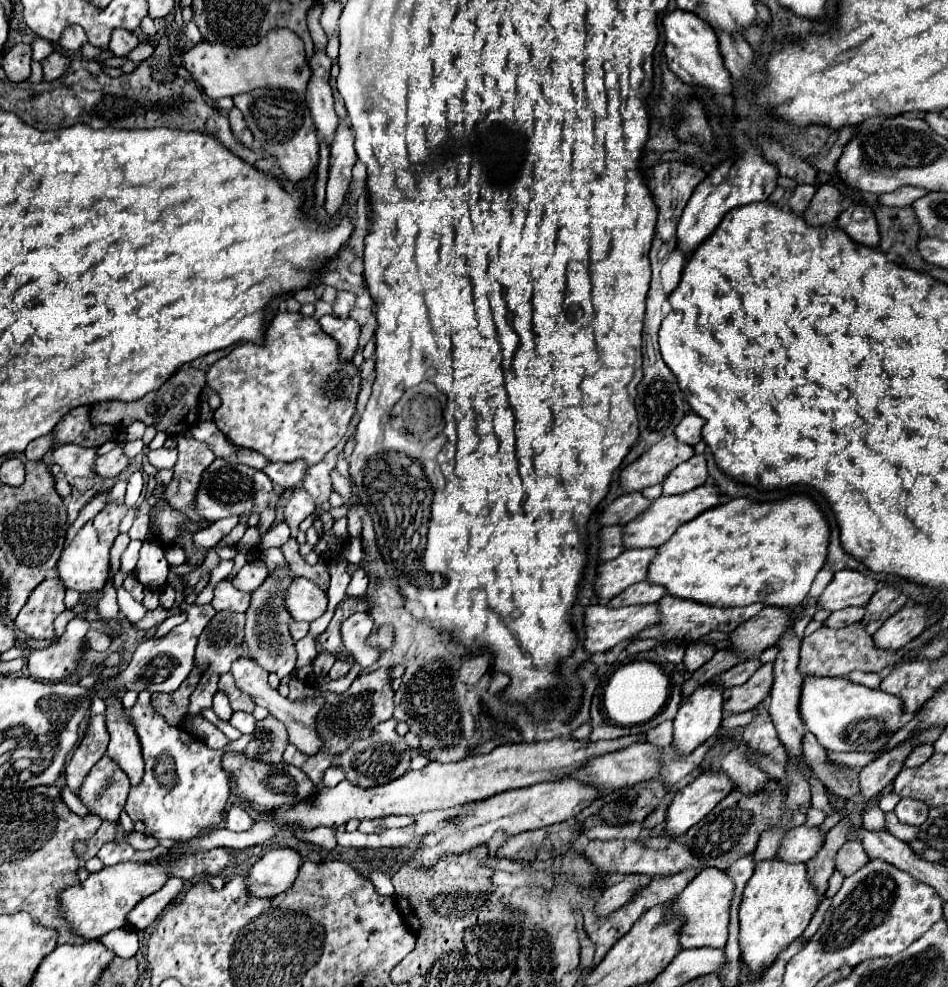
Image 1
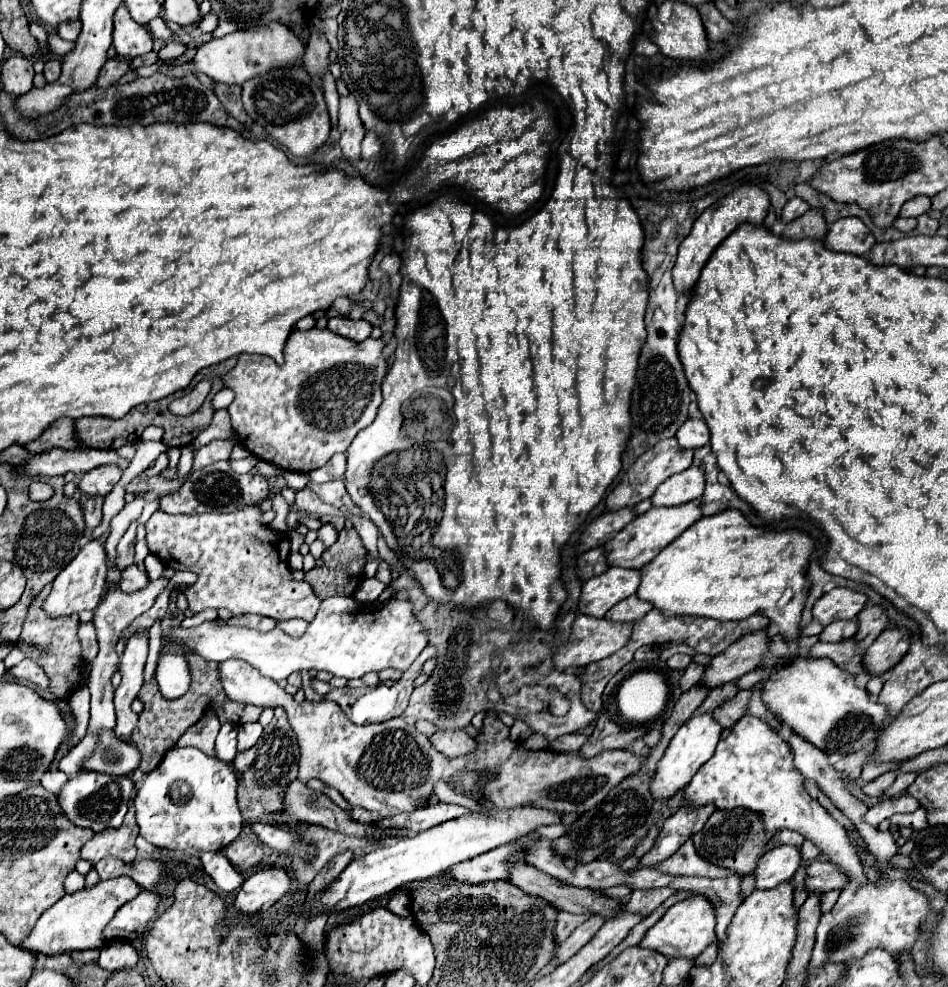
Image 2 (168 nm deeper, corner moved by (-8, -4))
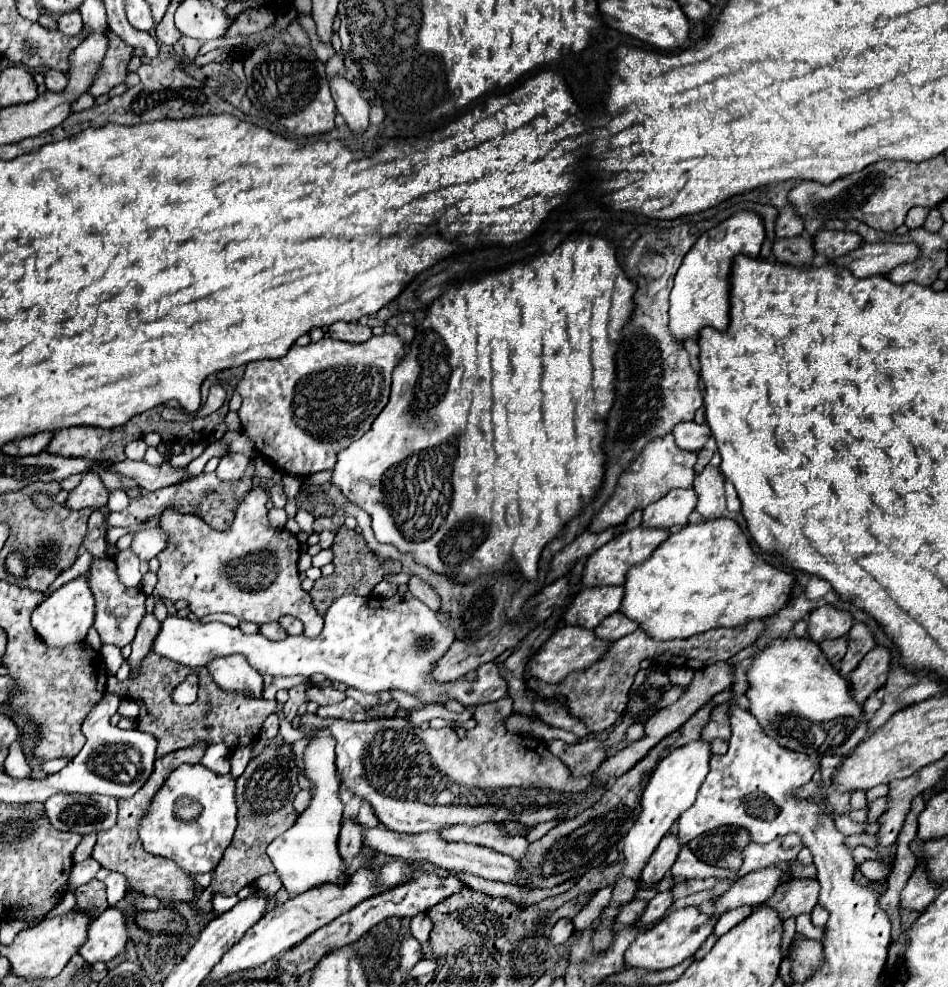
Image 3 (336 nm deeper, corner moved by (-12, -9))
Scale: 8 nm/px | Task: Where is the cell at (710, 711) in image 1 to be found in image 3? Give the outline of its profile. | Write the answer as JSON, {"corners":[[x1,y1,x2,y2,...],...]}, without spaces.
{"corners":[[700,738,696,742,688,742,680,748,674,748,666,758,660,760,658,768,652,772,648,786,644,788,642,794,642,814,640,820,636,820,636,826,632,826,632,830,626,834,624,838,624,858,626,858,626,866,622,870,622,874,618,876,616,884,614,884,614,898,612,902,604,908,604,912,600,914,600,924,598,924,598,932,594,936,594,950,602,952,608,948,608,944,612,942,612,924,614,924,614,916,616,916,616,908,620,908,620,904,634,900,634,892,638,890,636,886,636,878,640,876,644,864,648,862,650,854,654,852,654,848,658,846,658,842,662,840,662,836,670,830,670,826,674,824,674,820,692,806,692,802,696,800,698,788,704,782,704,776,710,772,710,758,712,758,712,750,710,750,710,742]]}

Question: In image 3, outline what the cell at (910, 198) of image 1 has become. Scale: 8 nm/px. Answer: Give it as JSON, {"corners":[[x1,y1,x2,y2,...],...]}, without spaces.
{"corners":[[912,208,910,212,908,212,908,216,906,216,906,226,908,228,918,228,918,226,922,226,924,224,924,220,926,220,926,216,928,216,928,208]]}

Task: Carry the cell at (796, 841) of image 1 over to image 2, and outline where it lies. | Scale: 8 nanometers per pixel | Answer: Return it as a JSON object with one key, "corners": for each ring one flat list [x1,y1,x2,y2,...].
{"corners":[[782,845,766,851,754,869,754,889,772,889,782,881,794,877,796,869,800,867,800,851,798,847]]}

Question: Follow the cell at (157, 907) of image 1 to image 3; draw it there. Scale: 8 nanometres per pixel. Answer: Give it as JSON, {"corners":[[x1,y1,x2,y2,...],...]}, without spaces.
{"corners":[[106,908,96,922,92,922,92,930,88,930,88,942,80,948,80,956,88,962,108,962,130,944,130,916,118,908]]}

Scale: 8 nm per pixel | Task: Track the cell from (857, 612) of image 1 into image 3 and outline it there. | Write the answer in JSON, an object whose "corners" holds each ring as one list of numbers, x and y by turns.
{"corners":[[842,636,842,638,834,638,834,640,824,640,824,642,820,642,820,648,822,648,822,652,826,654,826,658,828,658,832,664,836,664,836,662,840,662,840,660,844,658,844,654,846,654,848,638]]}

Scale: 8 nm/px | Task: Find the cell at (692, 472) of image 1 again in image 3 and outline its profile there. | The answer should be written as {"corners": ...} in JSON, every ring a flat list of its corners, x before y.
{"corners":[[676,488,662,496,658,502,644,508,642,524,656,528,684,526,690,512,696,508,696,490,694,488]]}

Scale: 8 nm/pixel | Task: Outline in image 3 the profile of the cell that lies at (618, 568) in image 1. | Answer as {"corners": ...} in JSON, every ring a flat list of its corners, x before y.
{"corners":[[592,586,582,588,564,614,564,622,594,630,604,618,620,610,624,586]]}

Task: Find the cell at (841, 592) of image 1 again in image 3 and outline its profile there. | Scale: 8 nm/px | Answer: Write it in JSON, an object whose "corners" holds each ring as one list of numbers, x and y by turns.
{"corners":[[826,604,822,608,812,610,808,624,810,624,810,630,808,630,810,638,816,642,822,642,828,638,838,638,838,636,848,634,848,630,854,624,854,618,850,612,838,610,834,606]]}

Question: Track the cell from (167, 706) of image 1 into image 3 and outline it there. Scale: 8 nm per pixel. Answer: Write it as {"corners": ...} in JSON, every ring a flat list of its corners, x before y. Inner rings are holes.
{"corners":[[150,652,140,668,138,678,128,678,124,682,116,682,114,676,108,678,108,690,116,692,122,698,130,698,140,706,138,730,150,732,158,745,156,758,160,758,174,750,188,748,198,740,206,740,208,744,226,742,228,748,240,748,258,738,262,722,274,712,276,702,272,700,252,700,252,698,236,698,236,694,224,694,206,668,188,668,170,658,158,656],[190,674,198,674,198,698,190,706,180,706,172,700,172,692,178,684,182,684]]}

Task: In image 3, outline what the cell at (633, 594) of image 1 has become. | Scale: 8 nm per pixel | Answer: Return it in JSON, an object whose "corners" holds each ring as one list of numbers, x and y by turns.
{"corners":[[616,612,616,614,610,614,594,632,596,632,598,638,614,642,614,640,618,640,618,638,622,638,626,634,632,634,634,630,638,630,638,622,630,620,622,612]]}

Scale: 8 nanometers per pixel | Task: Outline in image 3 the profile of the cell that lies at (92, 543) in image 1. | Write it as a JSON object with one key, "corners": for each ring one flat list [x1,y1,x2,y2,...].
{"corners":[[78,576,68,584,60,586,52,592,34,612,32,612,32,626,40,634,40,638,50,646,66,646,72,642,82,642,86,638,88,628,94,624,94,594,90,590,88,576]]}

